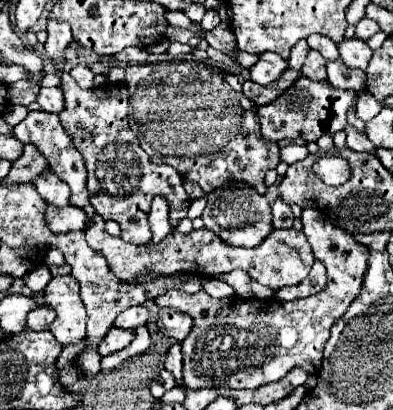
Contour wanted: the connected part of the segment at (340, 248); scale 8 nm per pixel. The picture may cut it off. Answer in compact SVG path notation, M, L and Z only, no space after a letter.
M303 209L301 223L315 259L327 267L329 281L321 293L295 301L259 301L241 297L215 299L205 291L185 293L179 289L159 295L155 301L159 307L173 307L193 317L193 329L181 343L185 389L221 385L233 389L257 389L279 381L293 367L301 367L311 375L319 371L329 329L339 317L343 317L361 291L369 249L353 235L333 227L333 223L317 209Z

